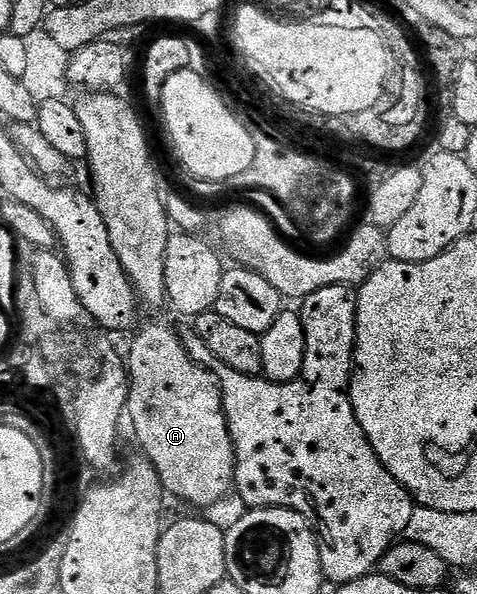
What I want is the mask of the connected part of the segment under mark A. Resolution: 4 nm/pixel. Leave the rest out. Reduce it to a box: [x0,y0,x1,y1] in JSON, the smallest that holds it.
[126,326,236,508]

